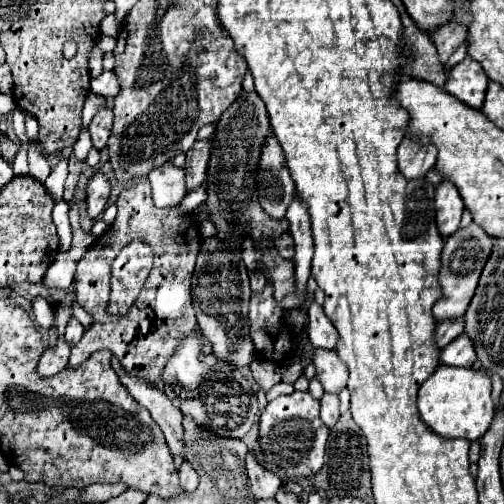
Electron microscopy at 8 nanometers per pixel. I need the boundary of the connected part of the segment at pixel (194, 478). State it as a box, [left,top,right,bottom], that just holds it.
[178,461,198,493]

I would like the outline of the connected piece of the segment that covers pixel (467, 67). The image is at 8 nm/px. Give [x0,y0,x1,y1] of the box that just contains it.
[446,57,490,109]

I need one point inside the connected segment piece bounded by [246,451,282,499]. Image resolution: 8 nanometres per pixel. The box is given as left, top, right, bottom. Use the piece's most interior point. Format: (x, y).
(264, 484)

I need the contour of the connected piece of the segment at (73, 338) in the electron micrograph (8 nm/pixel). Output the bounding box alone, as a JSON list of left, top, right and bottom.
[64,319,84,347]

